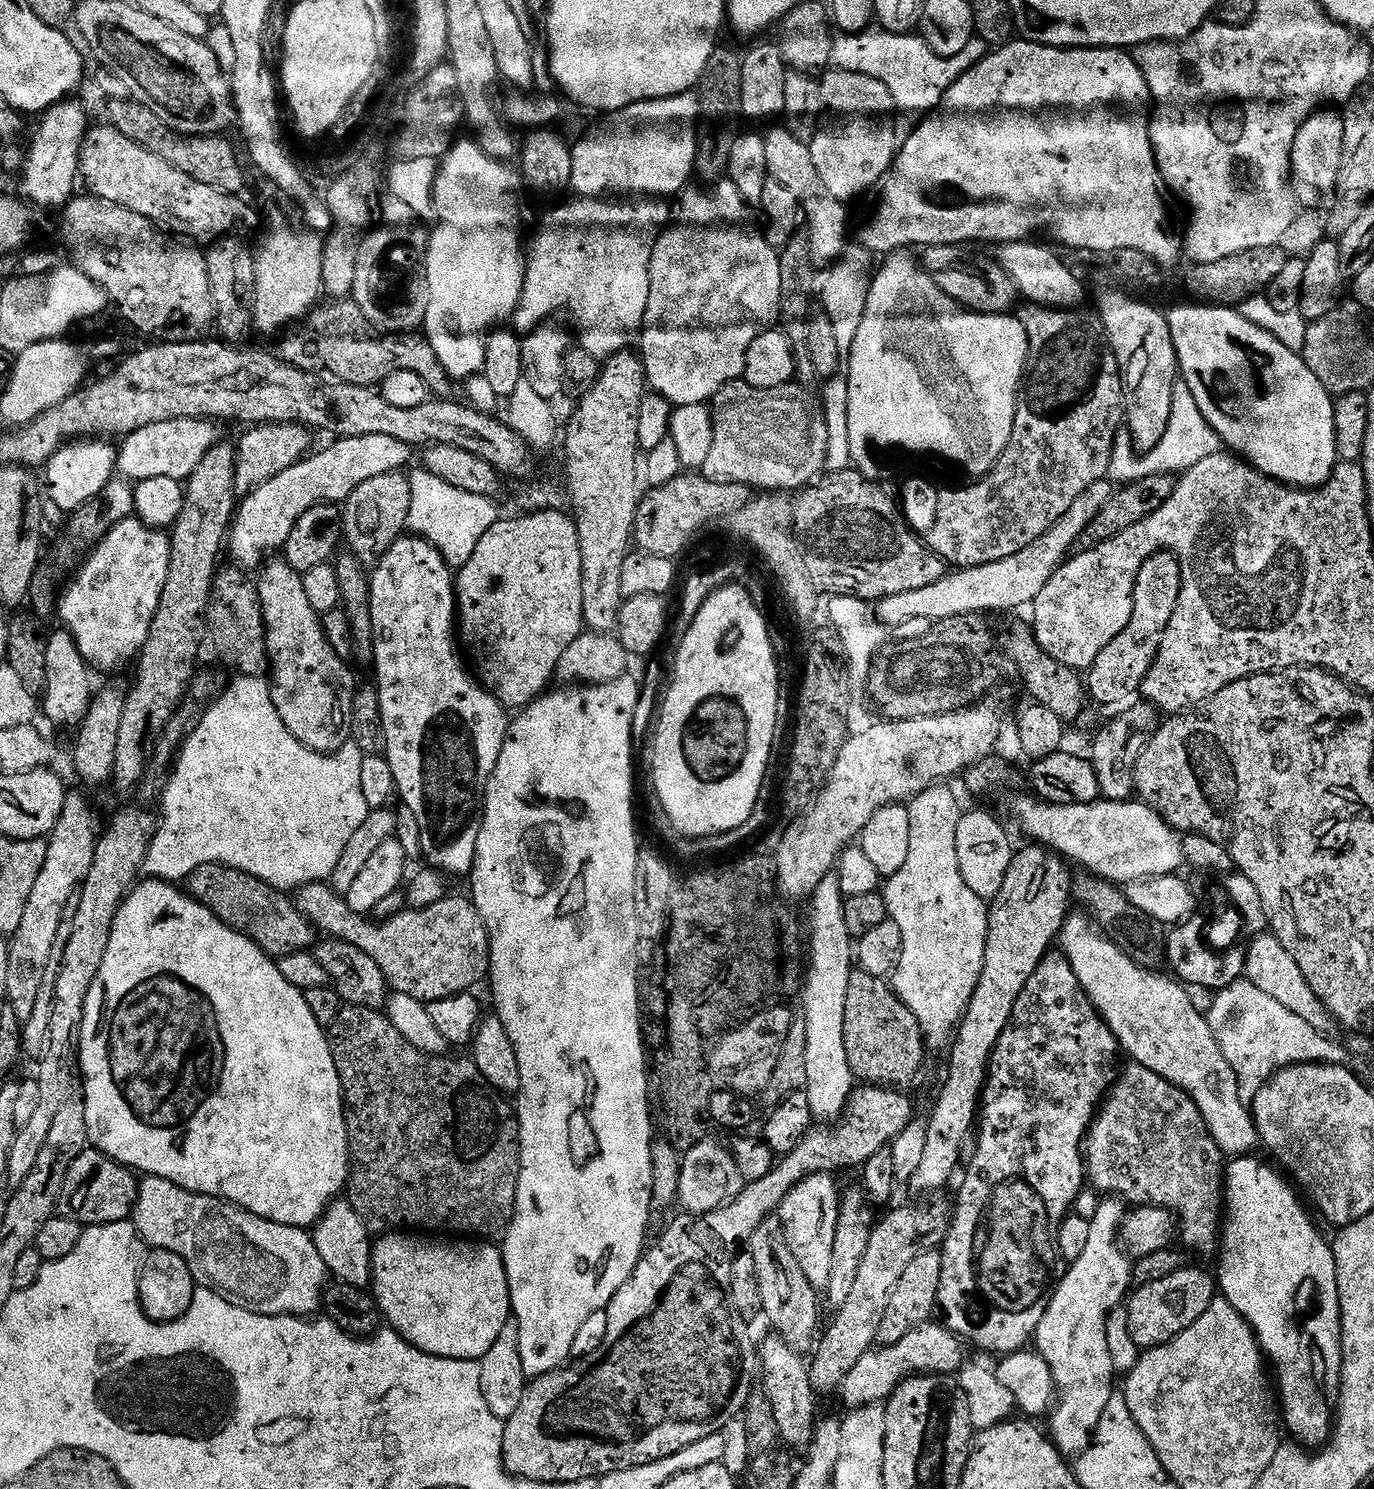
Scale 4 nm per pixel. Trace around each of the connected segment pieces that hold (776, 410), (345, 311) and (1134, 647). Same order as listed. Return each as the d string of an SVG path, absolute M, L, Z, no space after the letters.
M738 379L722 386L710 401L714 443L702 475L719 484L762 488L758 490L765 493L788 494L791 488L807 489L821 475L819 472L825 471L830 441L825 409L812 405L810 393L796 382L781 388L755 388Z
M351 298L328 302L325 308L313 308L284 338L278 349L280 359L302 372L325 368L329 372L325 373L333 381L372 388L390 378L390 374L410 370L426 382L433 397L448 398L453 395L453 381L438 362L438 356L427 338L420 334L377 334Z
M1156 552L1138 570L1138 578L1134 586L1134 610L1130 614L1130 622L1126 630L1086 670L1086 692L1100 704L1120 704L1124 706L1144 687L1144 679L1150 666L1156 660L1158 650L1162 646L1162 638L1170 626L1170 618L1174 618L1174 610L1178 606L1178 598L1182 594L1182 570L1180 563L1171 552Z

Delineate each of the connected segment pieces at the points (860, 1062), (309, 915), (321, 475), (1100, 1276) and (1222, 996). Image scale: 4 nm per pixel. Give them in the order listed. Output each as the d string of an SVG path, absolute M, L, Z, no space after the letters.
M853 971L846 990L846 1058L853 1077L875 1087L910 1090L924 1068L925 1032L885 977Z
M326 882L307 884L294 892L294 903L298 911L310 921L312 927L325 937L349 943L363 954L368 954L382 970L387 986L393 993L410 995L410 997L427 1002L457 996L463 992L472 992L475 984L488 975L488 931L484 928L478 910L472 905L467 895L448 894L432 906L416 911L405 910L397 916L376 923L367 915L350 910L347 899L333 891Z
M382 434L346 436L333 439L331 442L333 444L329 448L324 448L321 452L313 451L307 458L290 466L290 470L282 470L278 478L270 478L266 486L258 486L254 494L245 496L239 501L234 523L226 537L227 551L232 551L232 560L236 563L233 565L237 569L259 569L265 563L266 557L272 554L267 554L267 552L272 552L275 548L276 551L283 549L290 538L290 530L294 530L294 522L298 522L298 518L302 518L306 510L319 504L343 505L344 501L350 498L350 494L354 494L354 490L362 486L362 482L370 482L370 478L378 478L378 474L390 474L407 469L408 459L411 458L413 452L409 445L398 442L396 438L386 438Z
M1116 1198L1100 1200L1098 1210L1090 1220L1090 1239L1085 1252L1082 1253L1082 1258L1071 1261L1067 1265L1066 1271L1056 1285L1056 1292L1052 1295L1050 1306L1042 1322L1036 1327L1035 1351L1039 1352L1041 1358L1052 1367L1052 1380L1056 1383L1054 1407L1050 1412L1050 1421L1052 1420L1050 1439L1065 1458L1076 1458L1091 1446L1093 1433L1102 1420L1107 1403L1114 1393L1112 1387L1114 1373L1110 1362L1106 1326L1109 1314L1125 1303L1134 1284L1133 1261L1118 1243L1118 1233L1126 1217L1126 1208L1124 1210L1123 1207L1125 1208L1125 1205Z
M1247 978L1234 981L1230 986L1219 989L1215 993L1212 1005L1206 1008L1210 1030L1216 1032L1216 1041L1238 1080L1238 1090L1244 1101L1250 1102L1262 1090L1262 1086L1274 1073L1281 1072L1295 1064L1341 1064L1345 1063L1345 1045L1335 1044L1331 1035L1319 1032L1310 1026L1305 1019L1298 1018L1276 999L1262 994L1258 987L1251 984Z

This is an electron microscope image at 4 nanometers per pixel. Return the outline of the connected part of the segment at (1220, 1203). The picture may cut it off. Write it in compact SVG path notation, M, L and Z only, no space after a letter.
M1135 1062L1129 1065L1117 1075L1088 1129L1082 1149L1087 1183L1097 1193L1115 1194L1132 1206L1168 1209L1178 1217L1178 1236L1181 1241L1184 1239L1183 1247L1193 1248L1200 1256L1215 1257L1222 1235L1226 1157L1214 1142L1198 1106L1182 1089L1154 1074L1154 1070L1146 1070L1146 1066Z

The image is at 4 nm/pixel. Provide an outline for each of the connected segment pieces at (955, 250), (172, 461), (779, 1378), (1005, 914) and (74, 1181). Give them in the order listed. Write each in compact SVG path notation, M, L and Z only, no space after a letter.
M934 244L925 247L923 252L924 268L932 275L944 295L961 309L981 312L984 316L999 316L1011 313L1017 307L1018 293L1014 282L993 259L972 257L965 247L954 244Z
M171 420L154 426L146 426L134 434L123 437L119 445L116 467L125 480L139 482L146 479L172 478L187 481L190 474L206 458L206 454L218 442L217 425L206 420Z
M768 1334L764 1341L759 1341L758 1360L762 1365L762 1384L764 1380L765 1392L763 1395L772 1410L779 1439L801 1450L807 1449L813 1443L812 1415L815 1414L818 1403L818 1397L810 1386L809 1361L775 1334Z
M1028 846L1032 848L1024 848L1015 853L1010 862L1010 870L1006 870L1006 882L1002 884L1002 890L996 895L995 900L991 901L988 910L988 938L986 940L986 962L982 968L976 992L972 995L972 1001L968 1004L968 1009L964 1014L964 1018L956 1030L952 1046L952 1058L948 1062L948 1077L944 1080L944 1089L940 1092L940 1097L936 1100L936 1105L932 1108L932 1120L927 1121L928 1129L926 1130L926 1150L922 1157L922 1163L918 1165L918 1171L914 1174L914 1178L910 1181L910 1188L916 1192L936 1192L932 1194L940 1194L944 1187L948 1184L948 1179L956 1172L956 1167L960 1164L960 1151L964 1148L964 1142L968 1135L973 1135L974 1129L978 1124L978 1113L982 1103L984 1094L984 1085L988 1083L988 1065L992 1058L992 1051L996 1048L998 1038L1002 1038L1002 1034L1006 1030L1006 1026L1010 1022L1010 1018L1014 1014L1014 1002L1018 1002L1018 998L1022 994L1022 990L1026 990L1026 982L1030 982L1030 978L1034 978L1034 970L1038 970L1038 966L1044 960L1045 956L1053 951L1054 945L1057 943L1058 937L1064 930L1064 924L1070 915L1068 903L1073 903L1074 900L1074 876L1068 873L1069 865L1055 851L1049 850L1043 846Z
M86 1150L74 1158L74 1166L66 1173L66 1182L62 1182L62 1194L56 1203L57 1213L65 1220L76 1220L82 1226L113 1224L129 1219L136 1211L136 1200L140 1197L140 1180L133 1169L125 1168L116 1160L95 1150Z

